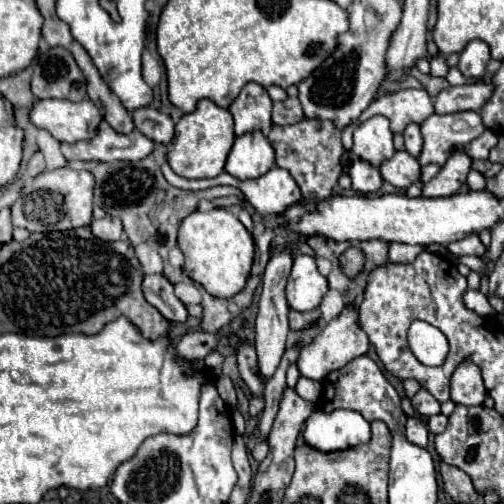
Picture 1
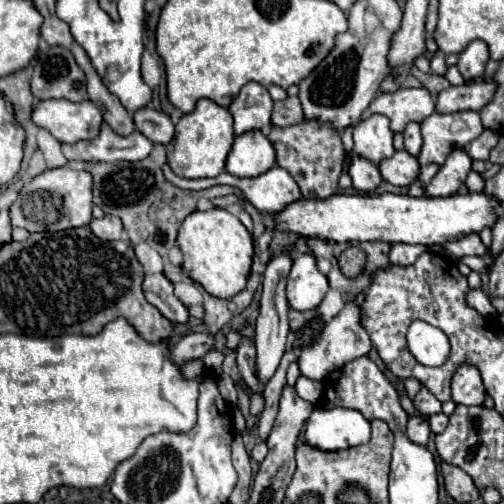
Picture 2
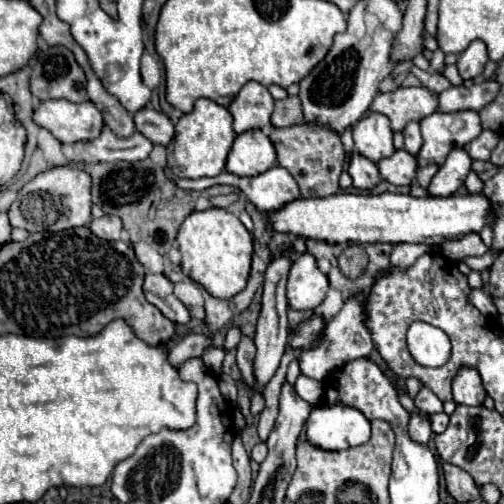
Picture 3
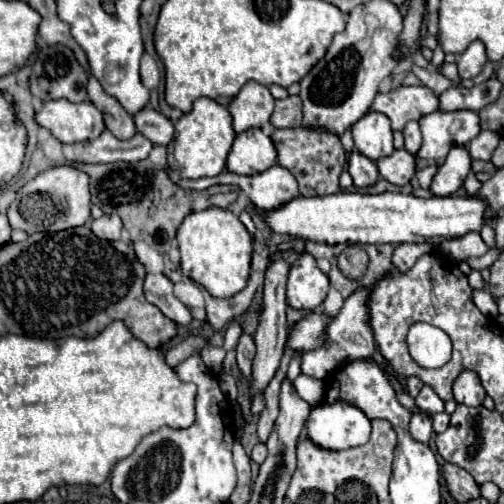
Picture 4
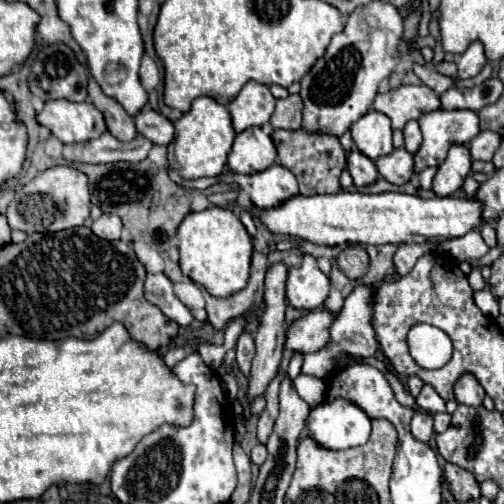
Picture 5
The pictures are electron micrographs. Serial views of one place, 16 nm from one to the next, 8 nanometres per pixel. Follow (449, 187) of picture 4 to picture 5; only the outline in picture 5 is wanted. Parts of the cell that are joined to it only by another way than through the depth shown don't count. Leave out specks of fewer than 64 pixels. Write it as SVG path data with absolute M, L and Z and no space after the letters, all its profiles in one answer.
M454 144L448 152L448 158L442 166L438 166L438 174L432 180L432 192L436 196L450 196L458 188L462 188L466 174L470 172L470 152L466 146Z

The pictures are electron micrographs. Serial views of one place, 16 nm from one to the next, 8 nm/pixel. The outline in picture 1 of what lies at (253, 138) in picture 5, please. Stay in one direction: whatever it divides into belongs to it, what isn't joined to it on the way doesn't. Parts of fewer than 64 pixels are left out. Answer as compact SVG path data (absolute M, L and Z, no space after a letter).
M248 132L234 140L226 172L238 180L258 178L274 166L274 150L262 132Z

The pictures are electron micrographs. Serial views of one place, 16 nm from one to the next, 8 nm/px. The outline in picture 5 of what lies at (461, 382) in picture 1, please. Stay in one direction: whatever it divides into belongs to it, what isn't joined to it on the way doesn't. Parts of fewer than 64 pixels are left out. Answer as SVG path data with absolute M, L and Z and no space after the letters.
M464 372L464 376L460 376L460 380L456 380L454 384L454 398L458 400L458 404L480 406L484 396L486 392L476 380L476 376L472 376L472 372Z

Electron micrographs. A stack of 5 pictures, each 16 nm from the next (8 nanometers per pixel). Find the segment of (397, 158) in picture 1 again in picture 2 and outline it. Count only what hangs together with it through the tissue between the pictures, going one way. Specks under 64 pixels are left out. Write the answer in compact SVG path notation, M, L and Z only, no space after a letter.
M398 150L392 158L380 162L380 174L386 182L404 188L410 186L420 172L420 164L414 156L410 156L406 150Z

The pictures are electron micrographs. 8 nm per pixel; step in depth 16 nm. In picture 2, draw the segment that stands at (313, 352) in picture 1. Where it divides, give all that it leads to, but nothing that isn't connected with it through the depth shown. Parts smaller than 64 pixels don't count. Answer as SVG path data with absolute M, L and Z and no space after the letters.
M348 302L342 308L342 312L322 328L322 332L314 338L314 342L302 348L298 358L298 368L300 368L300 374L306 378L324 380L330 372L340 370L350 360L366 356L370 348L372 348L372 342L364 332L364 328L360 328L360 306L356 302Z

